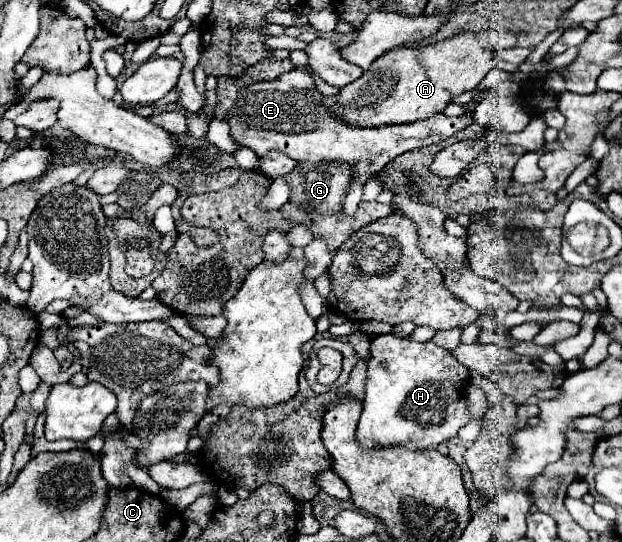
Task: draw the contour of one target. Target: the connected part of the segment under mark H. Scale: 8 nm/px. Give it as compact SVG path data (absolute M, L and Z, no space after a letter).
M395 334L377 336L371 342L369 370L367 370L367 386L363 398L363 412L357 426L357 440L367 446L407 446L407 448L435 448L437 444L451 440L457 436L459 428L463 428L471 414L467 410L467 386L469 386L469 370L459 364L449 350L433 344L433 342L413 342L409 338L399 338Z

